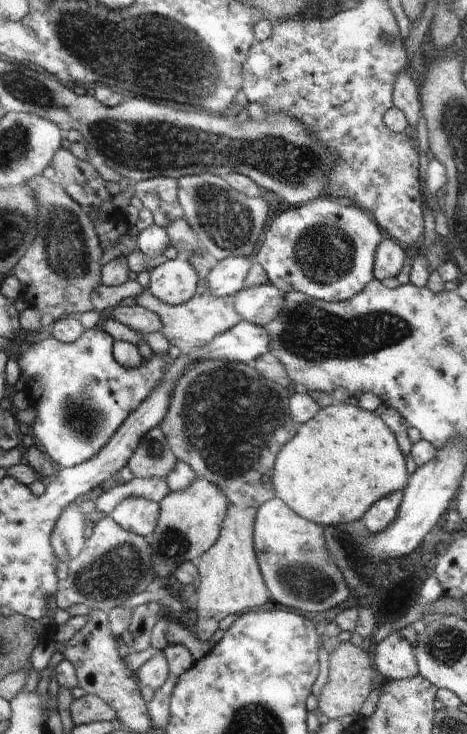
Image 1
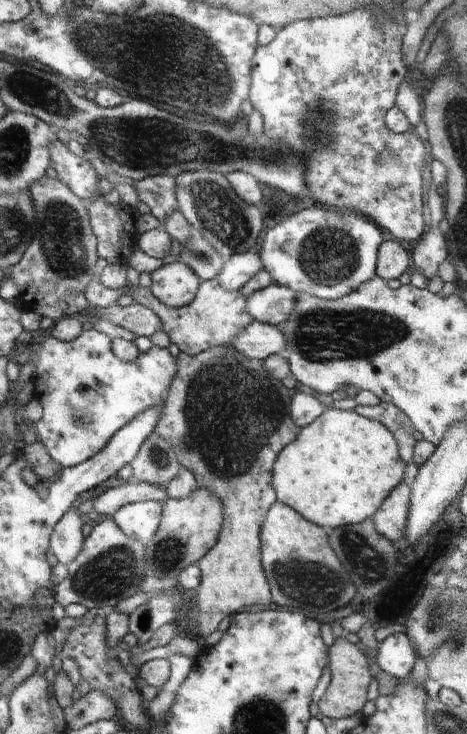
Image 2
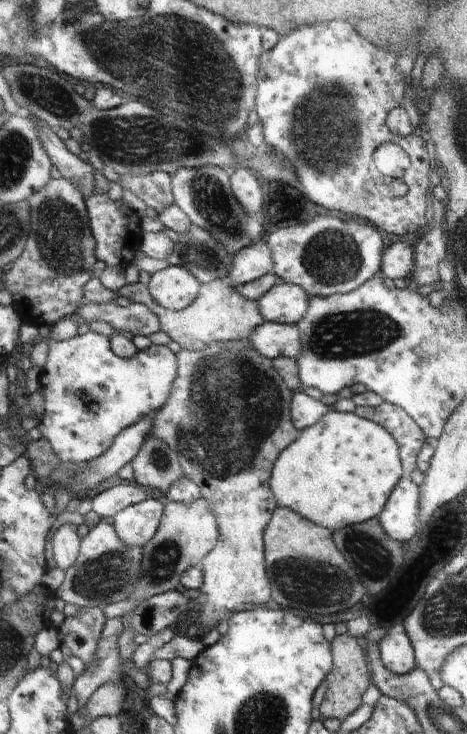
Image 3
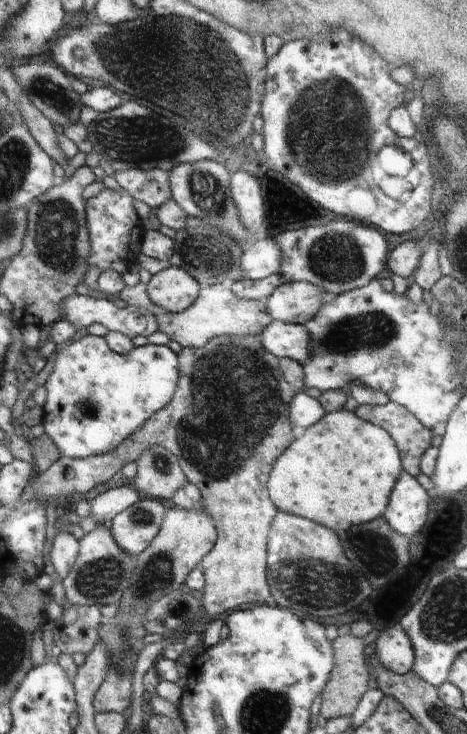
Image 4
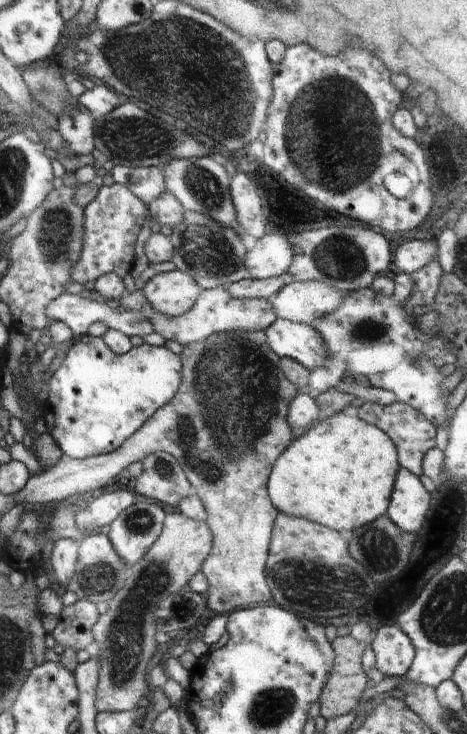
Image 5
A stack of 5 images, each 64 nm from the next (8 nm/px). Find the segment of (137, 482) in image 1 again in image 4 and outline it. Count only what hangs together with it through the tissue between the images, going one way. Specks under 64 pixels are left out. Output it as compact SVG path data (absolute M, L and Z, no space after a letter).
M130 486L109 489L92 500L92 514L99 525L112 524L113 520L132 505L138 504L144 495Z

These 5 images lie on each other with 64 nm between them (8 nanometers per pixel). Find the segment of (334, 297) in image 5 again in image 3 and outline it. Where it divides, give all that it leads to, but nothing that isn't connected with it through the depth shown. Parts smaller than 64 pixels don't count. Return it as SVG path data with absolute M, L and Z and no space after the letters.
M278 282L257 302L265 321L293 325L307 316L315 298L307 287Z

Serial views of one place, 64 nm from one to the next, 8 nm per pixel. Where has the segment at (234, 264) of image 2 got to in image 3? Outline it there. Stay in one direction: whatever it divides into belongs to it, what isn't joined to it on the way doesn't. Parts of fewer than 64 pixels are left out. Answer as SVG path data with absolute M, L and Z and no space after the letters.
M264 240L248 246L235 255L234 270L229 279L231 284L242 286L273 272L274 260Z

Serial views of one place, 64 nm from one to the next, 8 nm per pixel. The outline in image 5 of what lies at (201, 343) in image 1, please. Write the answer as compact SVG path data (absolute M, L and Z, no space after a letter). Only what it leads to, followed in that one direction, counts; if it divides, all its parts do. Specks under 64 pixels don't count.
M227 287L203 289L195 308L179 317L166 316L154 308L144 289L124 293L120 303L126 310L144 312L146 318L154 322L155 332L162 334L168 340L176 340L184 347L196 344L196 342L204 342L212 335L220 332L232 332L232 330L265 331L277 319L269 300L260 300L260 298L237 299L228 292Z

